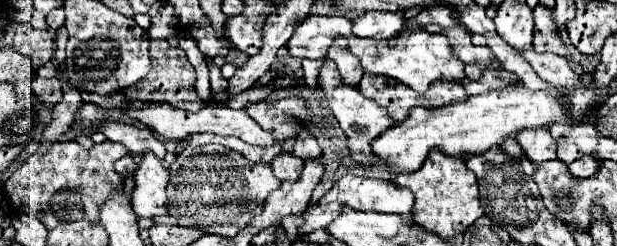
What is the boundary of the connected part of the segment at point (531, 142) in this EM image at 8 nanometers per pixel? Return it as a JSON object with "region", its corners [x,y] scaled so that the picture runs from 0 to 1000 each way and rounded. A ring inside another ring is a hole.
{"region":[[[887,516],[877,524],[844,524],[835,565],[848,589],[848,614],[854,622],[854,646],[867,671],[900,646],[903,638],[903,581],[893,557]]]}

